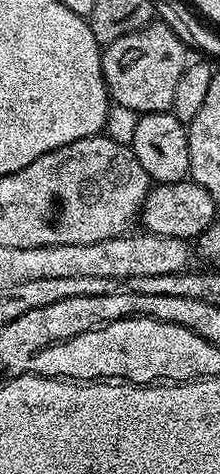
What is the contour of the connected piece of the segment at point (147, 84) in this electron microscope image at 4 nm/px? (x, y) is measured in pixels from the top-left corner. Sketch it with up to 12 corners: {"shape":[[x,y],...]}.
{"shape":[[162,21],[102,48],[118,106],[170,111],[189,56]]}

